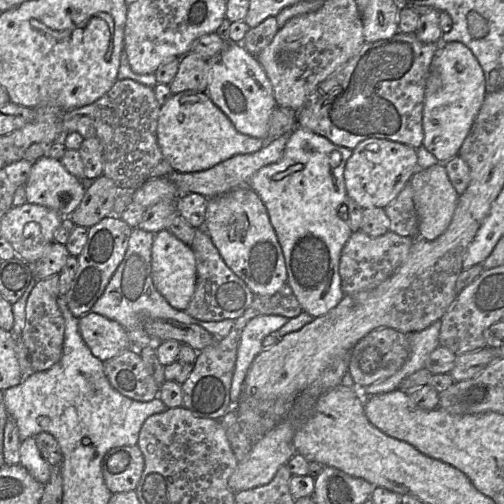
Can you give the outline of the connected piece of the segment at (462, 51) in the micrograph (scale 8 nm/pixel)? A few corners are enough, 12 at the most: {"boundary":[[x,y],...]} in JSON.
{"boundary":[[441,44],[426,82],[422,143],[458,155],[486,94],[483,69]]}

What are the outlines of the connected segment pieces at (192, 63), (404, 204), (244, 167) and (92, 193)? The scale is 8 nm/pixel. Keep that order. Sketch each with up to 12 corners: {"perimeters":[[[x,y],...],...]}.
{"perimeters":[[[195,53],[180,58],[169,85],[172,94],[205,92],[207,61]],[[409,182],[384,210],[390,231],[418,235]],[[288,136],[205,171],[173,171],[179,196],[212,198],[249,187],[255,172],[282,158]],[[99,176],[69,215],[75,225],[92,227],[113,213],[119,190]]]}

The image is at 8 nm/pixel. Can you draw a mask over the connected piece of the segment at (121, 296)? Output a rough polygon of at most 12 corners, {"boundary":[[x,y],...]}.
{"boundary":[[133,228],[91,308],[118,322],[132,348],[152,344],[145,318],[196,324],[216,342],[235,320],[201,321],[155,288],[155,234]]}

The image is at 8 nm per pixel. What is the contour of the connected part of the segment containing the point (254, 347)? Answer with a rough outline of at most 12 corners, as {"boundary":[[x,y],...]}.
{"boundary":[[259,315],[245,325],[237,349],[231,406],[240,398],[247,371],[263,339],[288,320]]}

